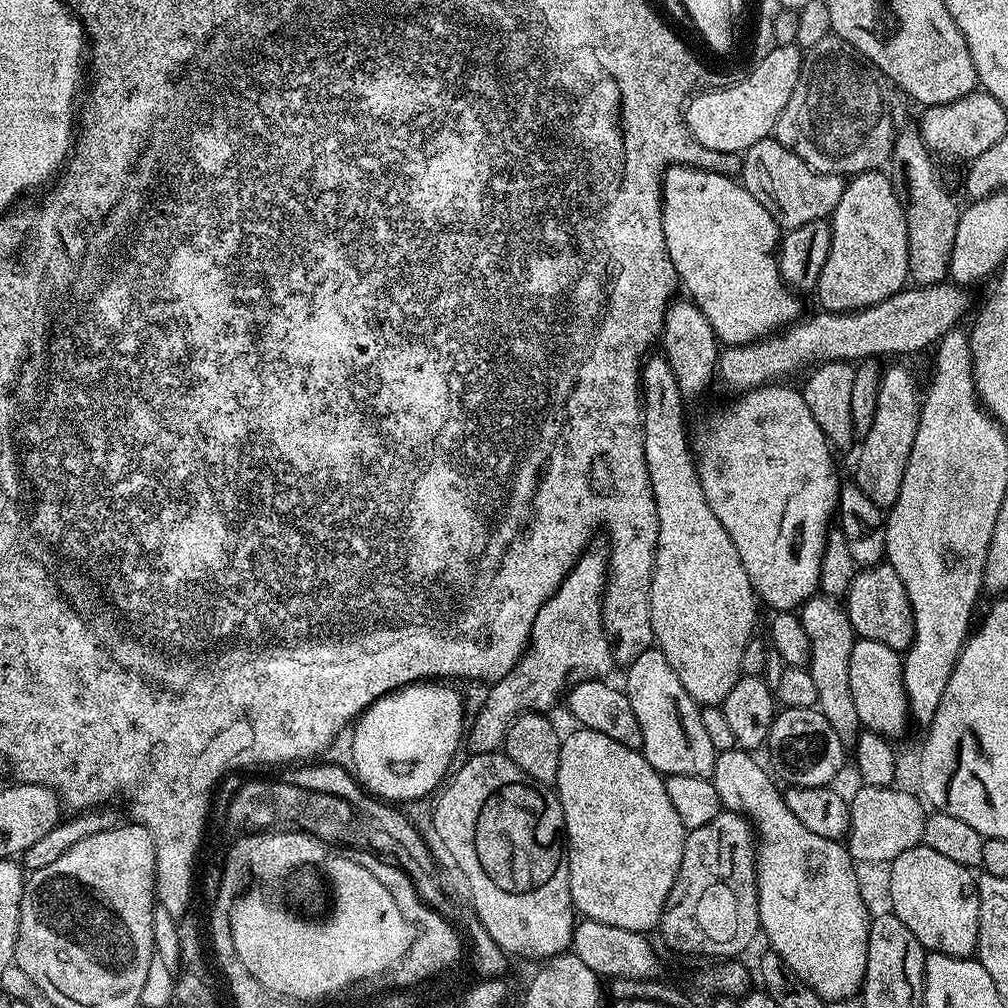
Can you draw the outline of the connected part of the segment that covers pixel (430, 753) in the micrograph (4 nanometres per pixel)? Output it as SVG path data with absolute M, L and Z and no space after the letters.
M451 683L407 684L404 688L398 688L394 692L388 692L382 698L378 698L366 711L360 713L352 728L353 764L351 771L356 780L372 796L385 802L420 800L423 796L430 795L429 797L431 797L445 783L446 777L453 767L452 759L455 758L456 751L462 748L462 733L466 728L464 700L460 697L459 690L451 688L448 684Z

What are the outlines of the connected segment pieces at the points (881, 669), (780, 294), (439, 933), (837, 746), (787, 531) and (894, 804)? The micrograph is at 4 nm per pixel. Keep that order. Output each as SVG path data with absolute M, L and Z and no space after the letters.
M857 639L856 645L850 650L849 682L858 718L867 731L895 738L907 724L910 724L901 653L890 650L890 646L882 646L882 642Z
M674 164L664 171L662 191L664 213L662 230L666 234L666 250L674 262L679 283L687 295L706 314L706 322L714 330L721 345L755 344L757 340L773 335L801 319L801 297L780 277L778 245L782 229L768 213L768 204L755 196L743 183L736 184L731 175L709 172L691 164Z
M367 847L349 848L346 854L350 858L350 862L358 862L358 866L370 870L370 874L374 874L374 878L378 878L378 882L382 882L382 886L386 886L386 890L390 890L390 894L394 897L395 902L398 902L400 910L404 910L406 918L412 920L416 926L416 942L412 946L412 956L410 956L410 960L406 960L402 964L400 972L394 972L394 976L390 980L394 980L398 984L421 985L422 980L430 980L440 966L446 964L452 968L457 963L462 950L460 938L447 917L439 915L424 903L400 864L391 859L383 860L382 857L375 856L374 853L368 851Z
M784 708L777 711L768 735L766 753L770 772L777 781L793 788L823 788L833 783L846 760L846 745L816 708Z
M769 382L760 385L759 388L750 388L747 392L737 395L736 401L733 402L729 408L724 408L712 421L708 424L708 429L700 436L700 441L695 441L694 444L694 459L696 462L696 469L698 470L698 478L702 482L702 490L706 494L706 502L710 506L710 510L714 510L714 515L718 517L718 522L722 522L722 526L726 530L726 534L730 534L730 542L734 542L734 550L738 550L738 558L742 558L742 566L746 566L746 578L750 578L750 586L756 591L757 597L761 601L764 600L766 603L772 607L772 610L776 612L787 612L789 610L799 609L800 605L804 604L809 597L815 595L820 587L820 567L822 566L822 550L826 546L826 538L828 537L830 531L830 525L828 523L833 523L834 513L837 511L840 502L840 486L842 483L841 477L836 477L836 464L832 461L832 455L834 455L834 449L831 444L828 443L828 439L824 437L824 431L822 426L818 426L818 422L814 422L814 414L810 414L810 409L806 407L806 398L804 397L803 391L799 387L787 388L787 383L784 382Z
M865 784L857 787L857 792L850 796L848 800L850 826L846 847L853 861L861 865L862 863L887 865L894 858L898 858L898 854L915 848L921 843L922 826L926 815L925 805L915 791L903 792L896 787L883 788Z

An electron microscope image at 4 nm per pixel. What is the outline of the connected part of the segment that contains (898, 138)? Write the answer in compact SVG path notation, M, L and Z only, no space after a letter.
M908 122L901 128L904 129L895 133L892 142L890 175L898 185L904 201L908 227L908 275L920 286L938 284L948 276L950 258L954 254L954 233L958 230L962 208L956 205L947 186L940 181L936 173L937 161L933 153L929 152L919 127Z

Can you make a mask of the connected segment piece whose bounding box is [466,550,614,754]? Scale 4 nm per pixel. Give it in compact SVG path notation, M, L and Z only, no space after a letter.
M586 550L580 557L577 558L575 566L569 570L566 574L566 578L558 586L558 590L553 596L544 603L542 610L538 610L538 614L534 618L534 626L532 627L532 638L528 641L528 646L525 648L524 653L520 656L518 661L510 670L510 674L506 674L502 679L495 681L491 685L492 688L488 692L488 697L484 700L484 705L476 712L476 717L471 717L470 727L466 732L466 748L469 753L475 754L477 752L495 752L503 745L504 736L510 730L510 726L514 723L518 717L523 716L526 712L538 712L541 714L547 713L547 708L552 708L556 703L561 703L562 697L567 693L568 689L574 684L581 684L587 680L602 680L611 677L612 668L614 669L614 644L608 634L608 629L604 622L604 586L608 579L608 573L610 571L608 566L607 555L602 551L592 552L593 550Z

